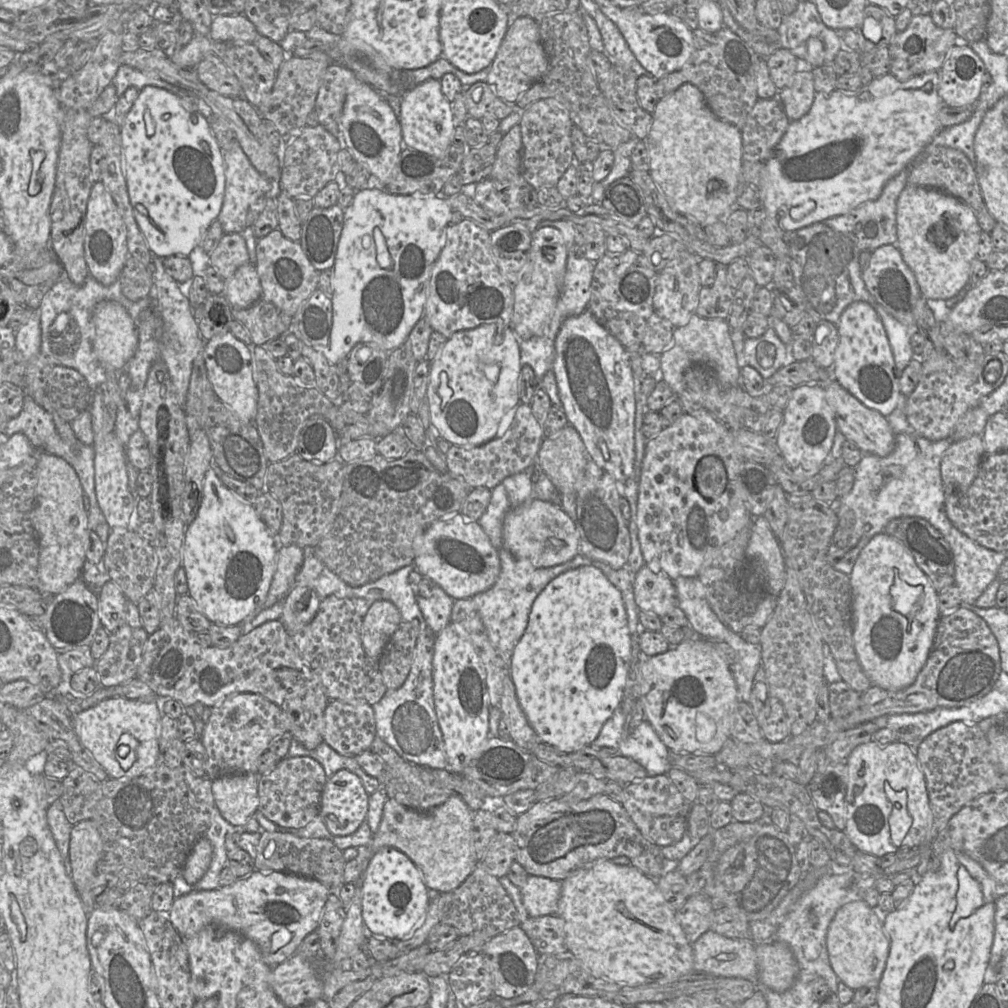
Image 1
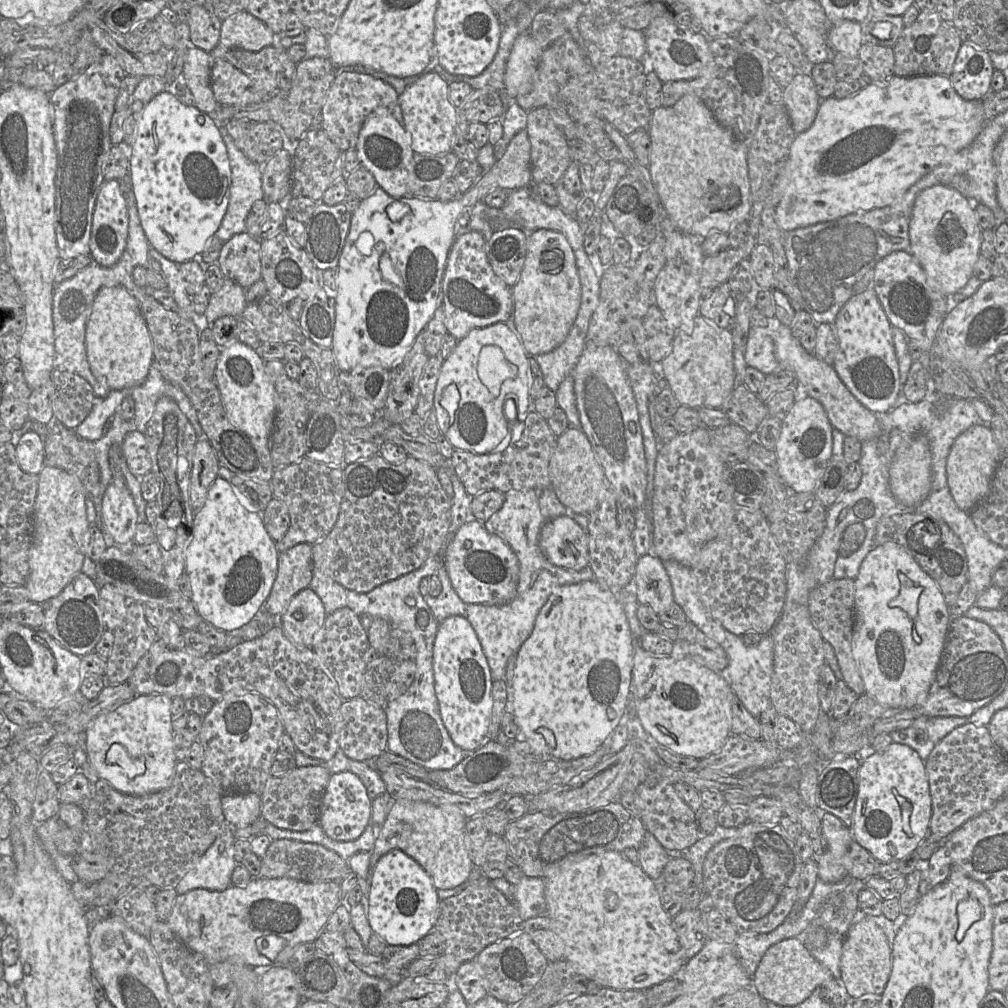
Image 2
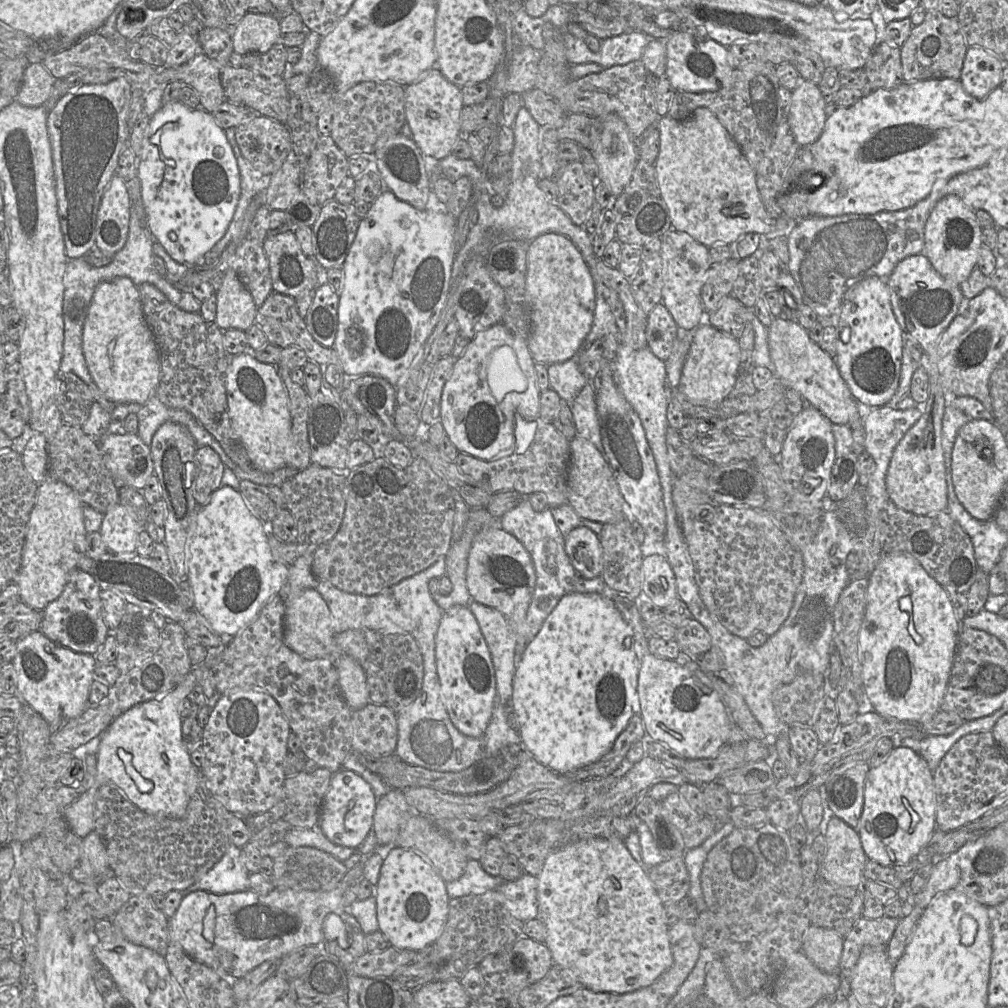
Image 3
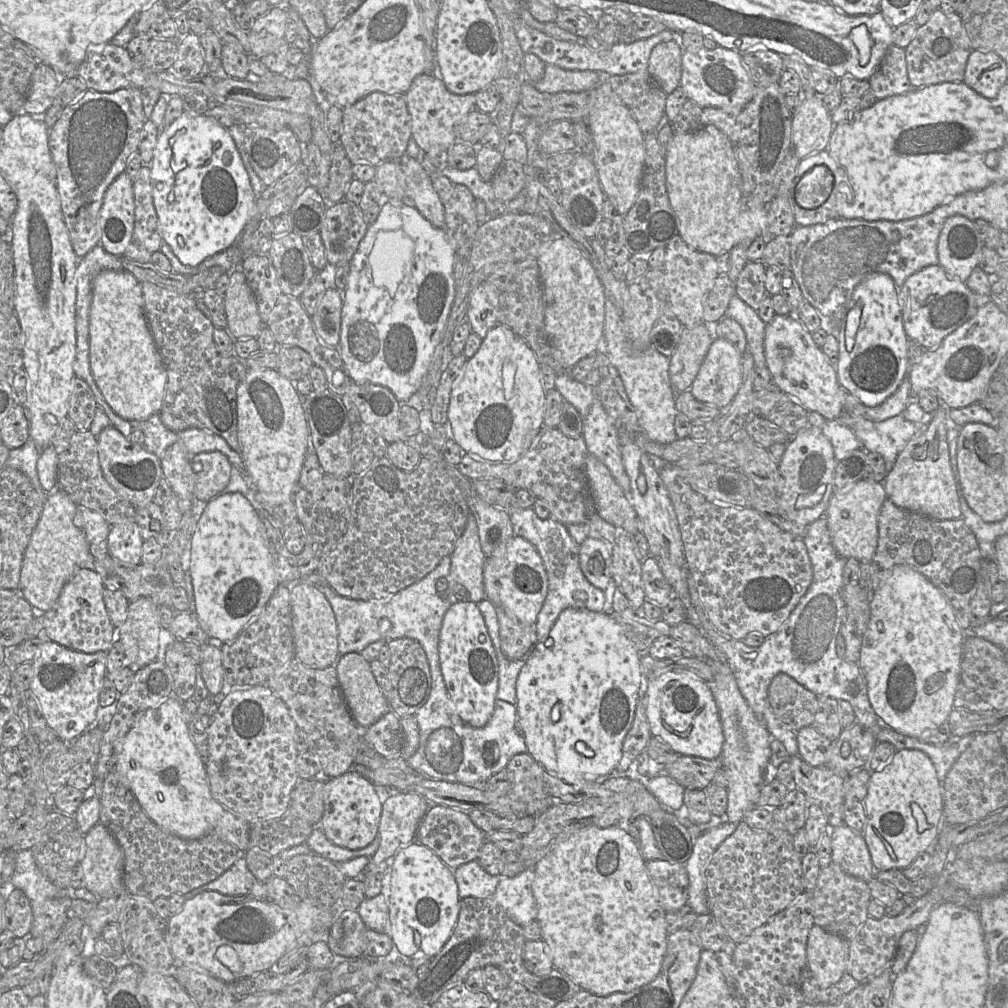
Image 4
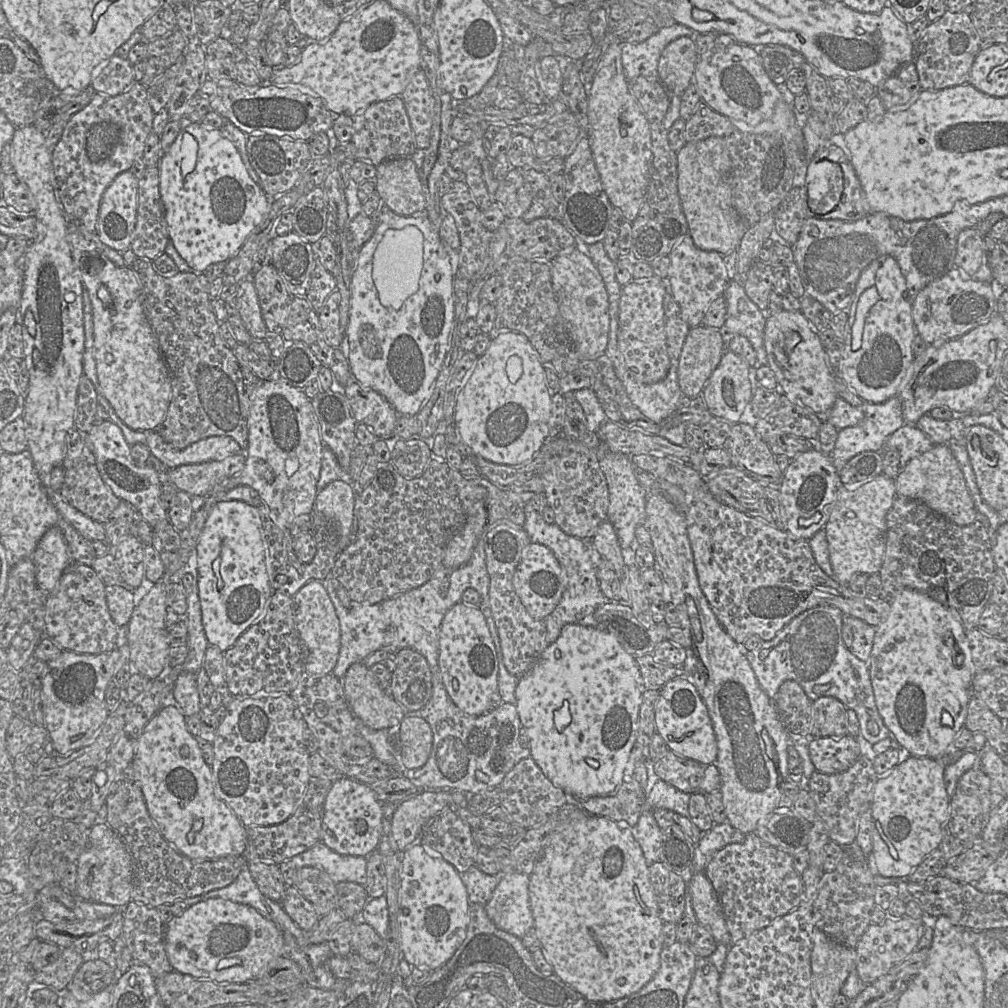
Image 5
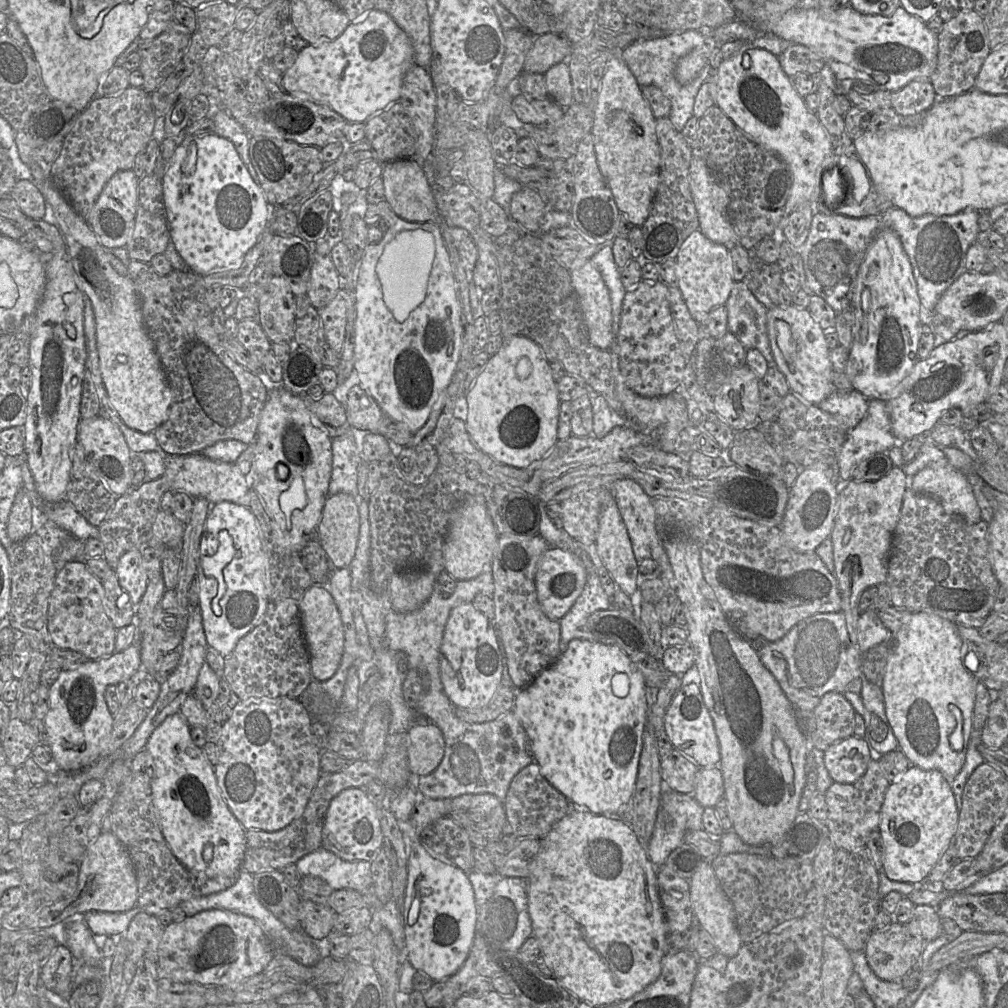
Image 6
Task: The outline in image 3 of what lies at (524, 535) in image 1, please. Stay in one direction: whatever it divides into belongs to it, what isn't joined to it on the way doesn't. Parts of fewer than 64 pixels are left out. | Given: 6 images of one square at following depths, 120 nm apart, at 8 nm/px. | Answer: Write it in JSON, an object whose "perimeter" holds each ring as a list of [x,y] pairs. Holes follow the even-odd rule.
{"perimeter":[[[578,526],[564,537],[565,550],[573,568],[586,579],[599,577],[602,571],[602,548],[599,535]]]}

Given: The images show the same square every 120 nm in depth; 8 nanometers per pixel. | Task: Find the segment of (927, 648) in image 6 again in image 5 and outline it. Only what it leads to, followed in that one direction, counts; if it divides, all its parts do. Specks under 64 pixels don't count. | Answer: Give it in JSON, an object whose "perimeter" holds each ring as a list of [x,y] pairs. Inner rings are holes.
{"perimeter":[[[903,589],[889,602],[887,617],[874,626],[875,636],[867,662],[876,706],[891,736],[910,756],[937,759],[953,748],[955,738],[966,728],[975,675],[966,629],[951,610],[919,591]]]}

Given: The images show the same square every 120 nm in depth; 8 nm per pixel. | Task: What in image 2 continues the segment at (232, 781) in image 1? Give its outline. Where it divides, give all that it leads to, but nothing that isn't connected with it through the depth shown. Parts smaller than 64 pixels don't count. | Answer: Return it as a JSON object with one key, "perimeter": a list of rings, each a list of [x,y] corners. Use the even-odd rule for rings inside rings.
{"perimeter":[[[227,793],[221,797],[226,822],[233,828],[250,826],[260,817],[261,799],[256,793]]]}

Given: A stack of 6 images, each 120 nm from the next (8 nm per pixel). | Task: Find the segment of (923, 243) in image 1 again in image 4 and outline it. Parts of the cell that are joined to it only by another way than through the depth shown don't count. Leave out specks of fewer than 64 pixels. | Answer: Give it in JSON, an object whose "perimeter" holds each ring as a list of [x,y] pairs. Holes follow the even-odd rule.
{"perimeter":[[[962,215],[951,216],[939,235],[938,264],[948,275],[965,282],[978,266],[983,246],[983,234],[974,221]]]}

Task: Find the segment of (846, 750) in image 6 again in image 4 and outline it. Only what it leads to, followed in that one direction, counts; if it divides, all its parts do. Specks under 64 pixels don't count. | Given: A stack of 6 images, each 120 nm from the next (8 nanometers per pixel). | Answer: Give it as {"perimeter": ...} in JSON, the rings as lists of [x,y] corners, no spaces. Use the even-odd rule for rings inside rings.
{"perimeter":[[[812,726],[796,732],[799,756],[813,767],[825,766],[831,756],[833,741],[824,737]]]}

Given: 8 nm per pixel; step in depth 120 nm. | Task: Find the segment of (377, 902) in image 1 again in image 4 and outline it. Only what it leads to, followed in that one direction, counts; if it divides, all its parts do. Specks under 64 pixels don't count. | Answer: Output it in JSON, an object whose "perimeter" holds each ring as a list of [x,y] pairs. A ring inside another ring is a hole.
{"perimeter":[[[418,842],[399,849],[390,867],[388,922],[393,946],[408,958],[434,957],[450,938],[458,919],[460,898],[453,870]]]}

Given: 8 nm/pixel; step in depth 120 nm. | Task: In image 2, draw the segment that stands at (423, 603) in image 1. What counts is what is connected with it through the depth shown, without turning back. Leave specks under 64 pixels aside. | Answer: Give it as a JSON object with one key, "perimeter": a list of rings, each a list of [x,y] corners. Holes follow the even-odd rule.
{"perimeter":[[[440,555],[440,561],[441,566],[438,569],[437,576],[442,584],[442,591],[437,597],[423,596],[438,623],[450,616],[465,616],[466,612],[466,604],[460,599],[451,585],[448,573],[442,562],[442,555]]]}

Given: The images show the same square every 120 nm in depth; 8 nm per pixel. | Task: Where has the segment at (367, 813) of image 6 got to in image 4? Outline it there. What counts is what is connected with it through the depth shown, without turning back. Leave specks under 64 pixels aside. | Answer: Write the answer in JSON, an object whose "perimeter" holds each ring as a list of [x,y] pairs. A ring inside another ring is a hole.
{"perimeter":[[[353,767],[342,775],[328,779],[326,801],[319,827],[325,836],[339,847],[350,850],[364,848],[378,835],[382,804],[375,785]]]}

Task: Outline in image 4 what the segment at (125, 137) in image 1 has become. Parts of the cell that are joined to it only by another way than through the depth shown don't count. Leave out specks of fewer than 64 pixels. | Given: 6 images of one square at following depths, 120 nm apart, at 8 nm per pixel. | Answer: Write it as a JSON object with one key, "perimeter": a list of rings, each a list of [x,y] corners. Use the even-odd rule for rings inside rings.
{"perimeter":[[[183,114],[166,127],[159,127],[150,164],[153,202],[159,231],[182,264],[197,266],[205,259],[237,244],[246,224],[257,214],[257,196],[227,128],[204,114]]]}

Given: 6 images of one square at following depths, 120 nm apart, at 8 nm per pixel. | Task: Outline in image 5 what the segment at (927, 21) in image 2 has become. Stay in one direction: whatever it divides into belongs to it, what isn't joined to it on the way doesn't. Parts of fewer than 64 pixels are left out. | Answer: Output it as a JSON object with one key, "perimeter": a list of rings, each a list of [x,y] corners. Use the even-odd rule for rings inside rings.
{"perimeter":[[[946,11],[944,15],[930,24],[915,43],[913,62],[915,64],[919,84],[923,90],[937,91],[945,88],[969,83],[972,64],[981,50],[979,39],[969,14]]]}

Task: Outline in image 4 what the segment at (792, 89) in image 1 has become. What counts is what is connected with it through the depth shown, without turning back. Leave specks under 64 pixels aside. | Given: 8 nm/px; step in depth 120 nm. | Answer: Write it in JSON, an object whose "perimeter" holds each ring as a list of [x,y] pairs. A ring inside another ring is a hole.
{"perimeter":[[[822,96],[804,98],[793,114],[793,144],[800,160],[826,150],[834,128]]]}

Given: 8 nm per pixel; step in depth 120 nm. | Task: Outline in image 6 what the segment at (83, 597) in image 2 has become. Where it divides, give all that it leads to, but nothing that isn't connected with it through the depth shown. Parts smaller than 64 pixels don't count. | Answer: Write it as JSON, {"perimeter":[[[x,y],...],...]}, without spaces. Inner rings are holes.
{"perimeter":[[[84,560],[59,565],[54,589],[49,598],[48,630],[54,645],[98,660],[115,652],[117,629],[107,615],[102,581],[87,568]]]}

